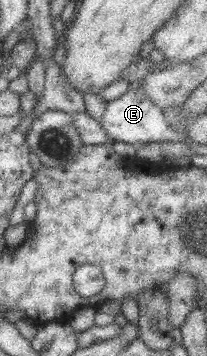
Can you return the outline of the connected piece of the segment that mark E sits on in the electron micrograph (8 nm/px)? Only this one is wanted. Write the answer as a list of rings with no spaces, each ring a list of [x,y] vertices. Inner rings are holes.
[[[138,89],[126,90],[118,98],[111,101],[107,101],[105,103],[105,110],[103,111],[100,123],[101,126],[104,128],[106,135],[109,137],[109,141],[112,142],[123,141],[130,145],[132,143],[136,143],[137,141],[140,144],[158,143],[161,141],[170,140],[172,140],[173,142],[188,144],[190,141],[188,139],[188,136],[186,135],[186,132],[179,131],[179,129],[173,129],[173,127],[170,127],[168,125],[168,122],[164,119],[161,109],[157,105],[154,105],[154,103],[151,102],[151,99],[148,99],[148,97],[144,95],[144,92],[141,92]]]

